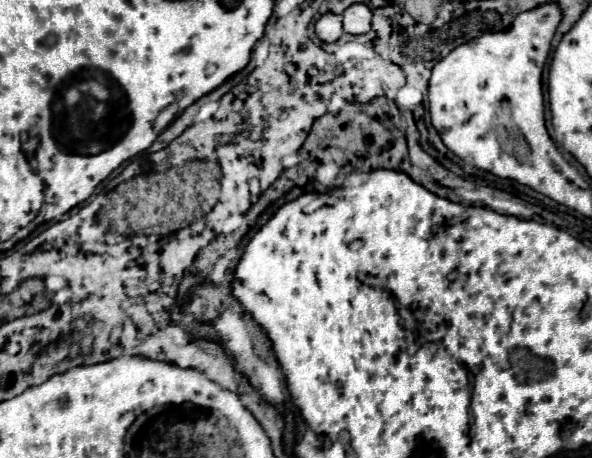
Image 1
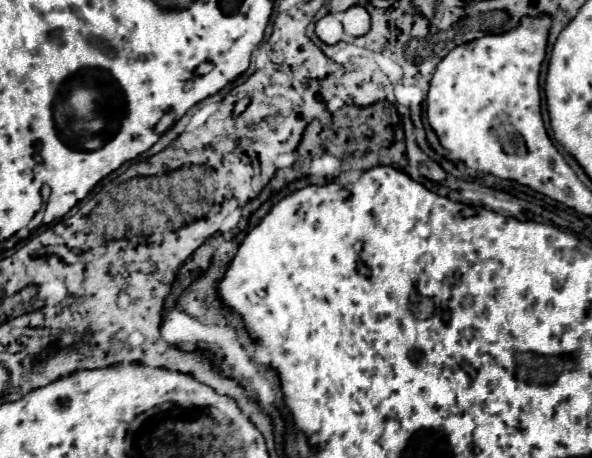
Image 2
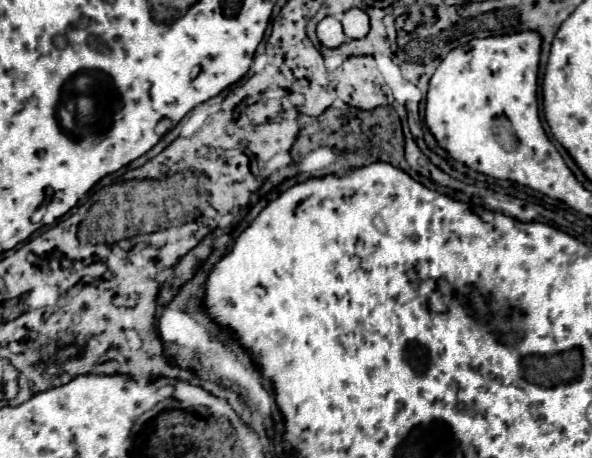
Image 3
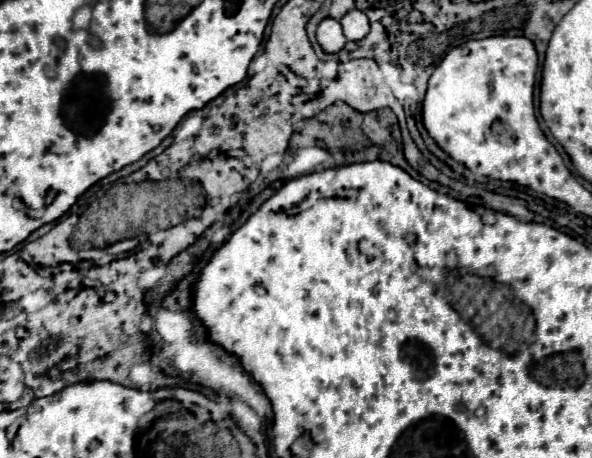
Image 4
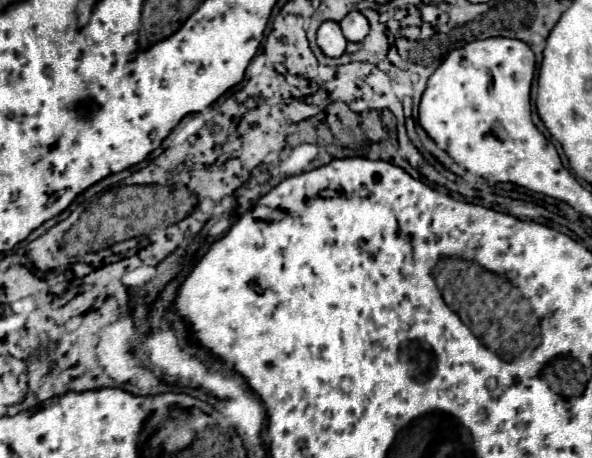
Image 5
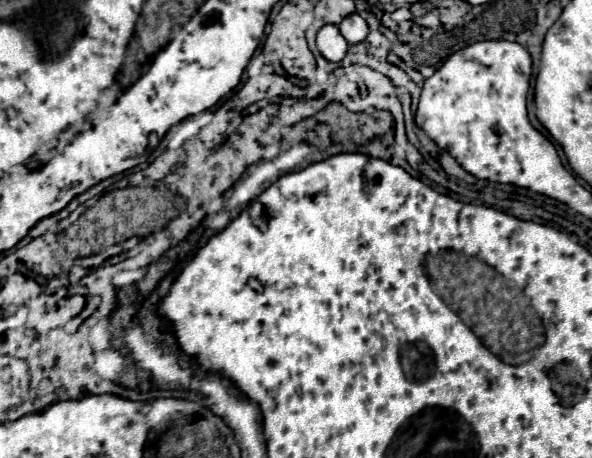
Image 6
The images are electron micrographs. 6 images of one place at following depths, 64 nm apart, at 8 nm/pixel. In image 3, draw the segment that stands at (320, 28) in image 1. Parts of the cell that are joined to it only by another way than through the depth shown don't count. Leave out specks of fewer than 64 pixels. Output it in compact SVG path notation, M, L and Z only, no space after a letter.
M326 16L322 22L318 22L316 34L318 34L320 44L326 46L326 48L338 48L340 44L344 44L348 40L344 36L344 30L342 30L340 20L334 18L334 16Z

